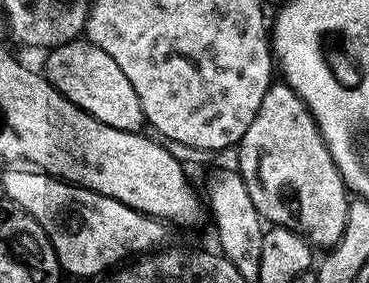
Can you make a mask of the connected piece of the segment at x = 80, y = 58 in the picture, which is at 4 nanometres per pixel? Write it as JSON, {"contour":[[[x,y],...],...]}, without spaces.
{"contour":[[[78,38],[48,49],[46,56],[49,57],[43,67],[45,79],[72,104],[99,118],[99,122],[115,126],[115,130],[141,132],[146,127],[143,106],[139,106],[139,94],[135,94],[135,86],[127,82],[127,74],[119,70],[111,54],[99,50],[99,46],[92,44],[88,38]]]}

